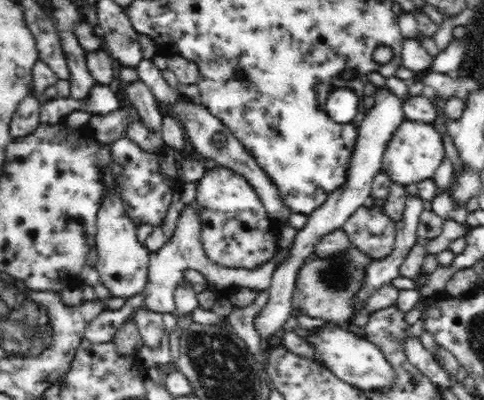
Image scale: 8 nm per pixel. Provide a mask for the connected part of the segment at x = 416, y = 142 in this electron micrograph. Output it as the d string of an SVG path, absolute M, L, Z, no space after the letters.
M403 120L385 146L380 172L387 173L394 183L402 186L411 185L411 183L432 179L435 170L444 159L446 156L443 140L433 124Z

